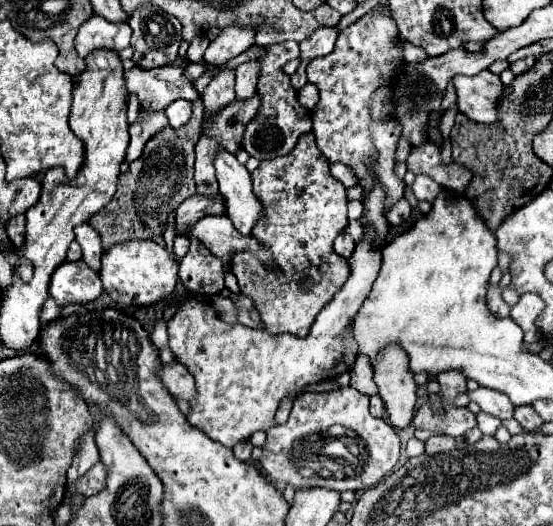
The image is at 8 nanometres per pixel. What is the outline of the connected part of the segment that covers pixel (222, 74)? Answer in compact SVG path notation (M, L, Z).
M221 69L203 93L205 109L219 109L235 99L235 69Z

